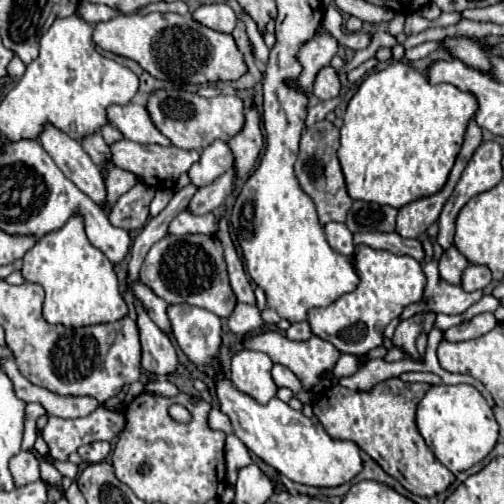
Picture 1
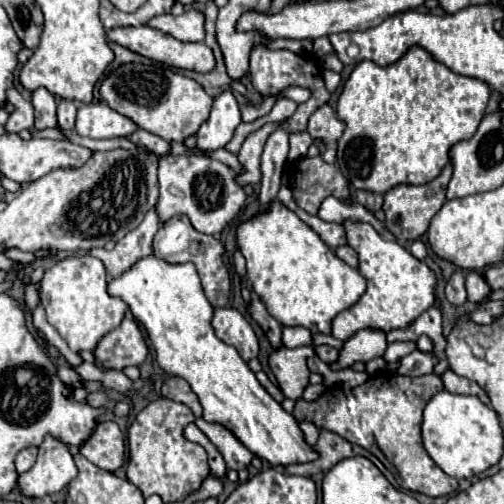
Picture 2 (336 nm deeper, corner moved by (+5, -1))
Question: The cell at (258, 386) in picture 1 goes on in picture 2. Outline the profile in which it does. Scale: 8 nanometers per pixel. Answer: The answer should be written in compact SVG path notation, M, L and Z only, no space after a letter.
M231 307L215 309L213 327L215 327L215 335L223 343L233 345L239 351L243 361L251 361L259 355L257 335L249 325L249 321L237 309L231 309Z

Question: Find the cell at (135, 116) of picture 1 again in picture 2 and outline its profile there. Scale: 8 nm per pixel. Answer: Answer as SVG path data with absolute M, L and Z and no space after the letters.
M99 82L95 85L93 92L93 101L95 101L95 93L97 93L97 101L91 102L89 105L81 105L77 111L77 123L75 123L75 131L79 135L85 137L93 137L93 139L111 139L111 137L129 137L131 133L137 131L137 125L113 111L105 101L101 99L99 93Z

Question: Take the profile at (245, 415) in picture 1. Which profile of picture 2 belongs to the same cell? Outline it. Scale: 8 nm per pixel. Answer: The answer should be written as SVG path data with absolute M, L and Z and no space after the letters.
M149 255L141 261L137 261L137 265L133 269L125 271L121 277L109 279L109 295L123 299L129 305L133 317L147 329L147 335L155 347L155 359L157 359L159 367L169 375L183 377L191 385L193 393L201 401L205 421L225 425L253 455L269 461L273 467L311 463L311 461L319 459L319 453L305 441L305 433L299 429L297 419L291 413L287 413L265 391L265 387L257 381L255 373L239 357L237 349L231 345L225 345L221 339L217 339L215 329L211 327L213 307L207 301L207 297L201 289L199 275L191 263L171 265L167 261L161 261L153 255Z

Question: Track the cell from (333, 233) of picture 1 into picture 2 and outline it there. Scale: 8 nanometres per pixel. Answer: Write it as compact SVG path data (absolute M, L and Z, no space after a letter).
M343 245L343 247L337 247L335 249L335 255L341 259L341 261L345 261L347 265L351 265L351 267L357 267L357 253L349 247L349 245Z

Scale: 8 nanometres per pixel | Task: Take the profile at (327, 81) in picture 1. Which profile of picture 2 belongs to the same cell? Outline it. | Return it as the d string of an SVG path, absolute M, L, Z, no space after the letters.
M325 103L323 107L319 107L313 115L311 115L311 119L309 119L309 135L313 137L313 139L323 139L325 143L329 143L329 141L335 141L335 139L339 139L341 137L341 133L343 133L343 121L339 121L339 117L337 117L337 113Z

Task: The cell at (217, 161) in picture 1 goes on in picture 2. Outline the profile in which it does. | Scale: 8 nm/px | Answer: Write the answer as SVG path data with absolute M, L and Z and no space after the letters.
M223 91L219 97L215 97L209 119L197 131L197 149L201 149L201 153L223 149L231 141L239 123L239 105L231 91Z

